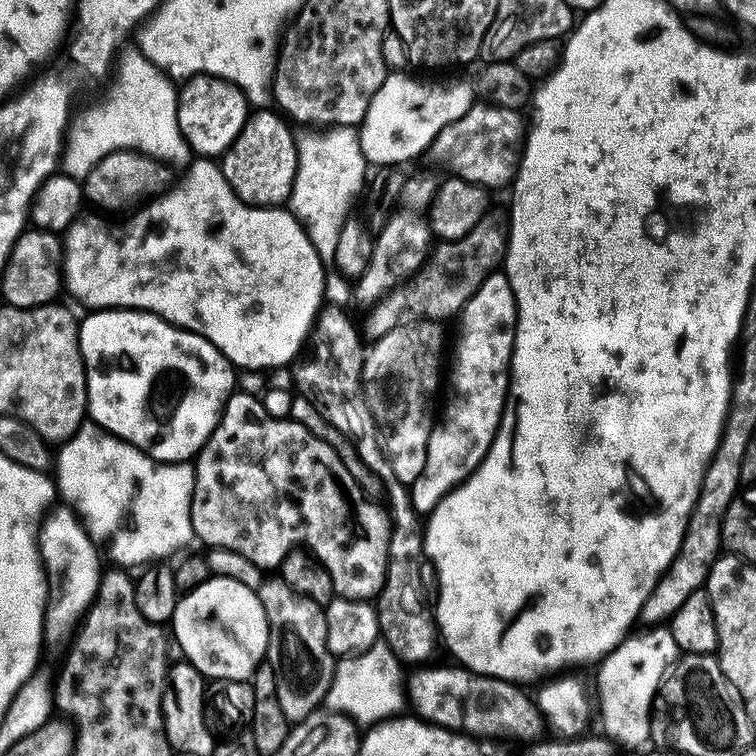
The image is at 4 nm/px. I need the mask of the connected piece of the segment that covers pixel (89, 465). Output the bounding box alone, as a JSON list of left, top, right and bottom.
[54,422,196,566]

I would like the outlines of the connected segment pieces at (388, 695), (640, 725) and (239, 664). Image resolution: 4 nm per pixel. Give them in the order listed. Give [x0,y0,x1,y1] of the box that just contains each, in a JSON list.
[[325,639,406,728],[595,626,681,748],[170,574,268,681]]

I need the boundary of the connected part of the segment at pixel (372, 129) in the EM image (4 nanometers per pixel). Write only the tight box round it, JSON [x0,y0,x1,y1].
[358,70,474,166]

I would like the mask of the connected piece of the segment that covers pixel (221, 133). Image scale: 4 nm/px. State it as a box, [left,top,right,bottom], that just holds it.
[178,76,250,158]

